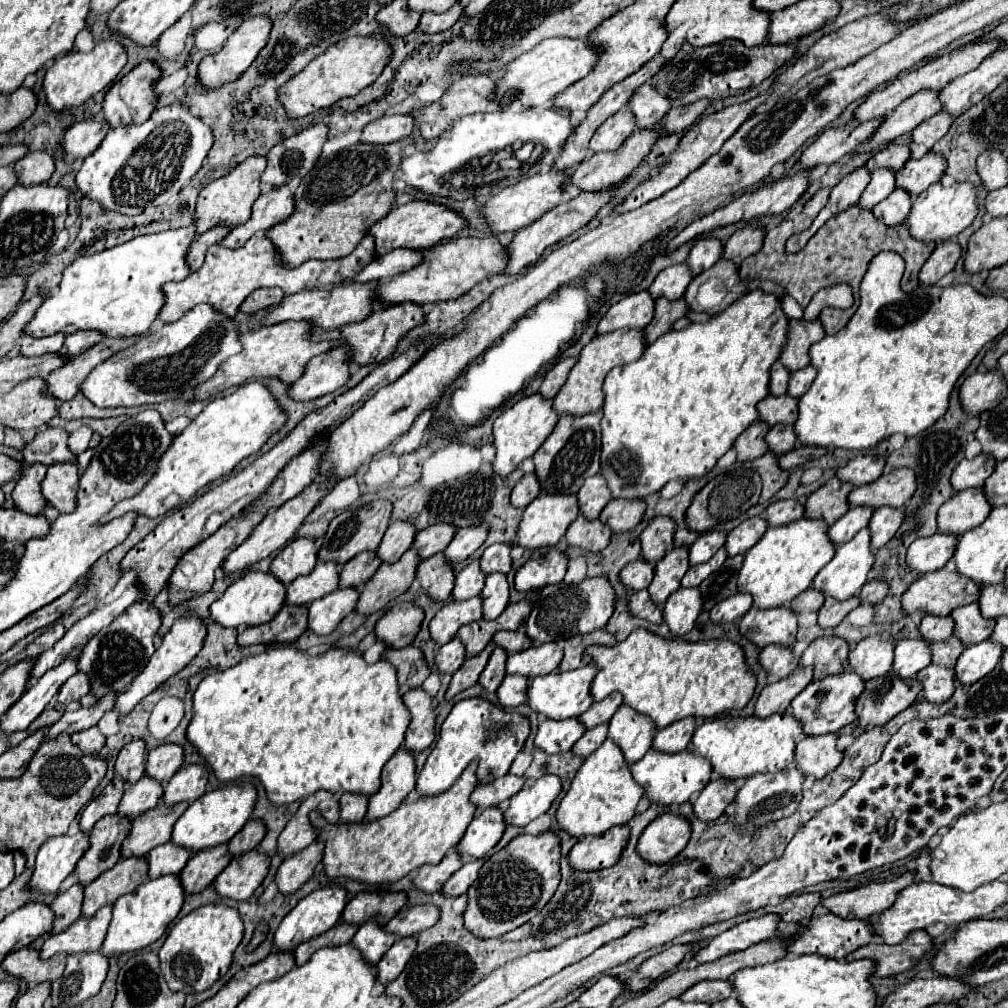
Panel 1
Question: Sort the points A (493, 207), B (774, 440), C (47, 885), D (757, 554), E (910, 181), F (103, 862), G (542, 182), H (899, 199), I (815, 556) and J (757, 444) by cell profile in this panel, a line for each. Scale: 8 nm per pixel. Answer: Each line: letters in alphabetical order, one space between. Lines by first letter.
A G
B
C
D I
E
F
H
J

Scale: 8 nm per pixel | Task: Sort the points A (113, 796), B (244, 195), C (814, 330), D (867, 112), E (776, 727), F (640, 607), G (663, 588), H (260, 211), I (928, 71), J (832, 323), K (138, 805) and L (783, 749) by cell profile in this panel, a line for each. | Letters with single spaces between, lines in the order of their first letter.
A
B
C
D I
E L
F
G
H
J
K

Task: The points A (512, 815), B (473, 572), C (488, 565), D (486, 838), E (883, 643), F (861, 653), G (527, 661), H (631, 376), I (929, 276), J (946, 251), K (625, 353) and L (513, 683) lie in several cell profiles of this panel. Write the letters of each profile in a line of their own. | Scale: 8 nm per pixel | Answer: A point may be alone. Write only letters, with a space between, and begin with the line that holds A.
A
B
C
D
E F
G
H
I J
K
L

